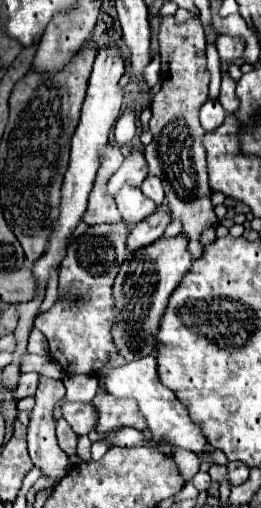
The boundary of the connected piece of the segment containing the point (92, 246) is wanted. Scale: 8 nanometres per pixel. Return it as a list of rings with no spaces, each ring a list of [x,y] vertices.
[[[126,221],[94,225],[66,249],[66,257],[60,263],[60,291],[80,291],[86,299],[74,303],[58,299],[50,311],[38,315],[34,321],[34,327],[42,331],[48,341],[50,357],[62,365],[64,373],[96,373],[102,363],[108,363],[112,353],[118,353],[114,337],[110,335],[110,327],[114,327],[112,285],[126,259],[128,233],[130,225],[126,225]]]

